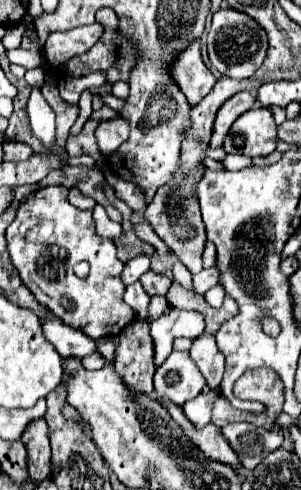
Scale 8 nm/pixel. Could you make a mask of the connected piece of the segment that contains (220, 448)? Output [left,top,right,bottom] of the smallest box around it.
[163,404,243,472]

